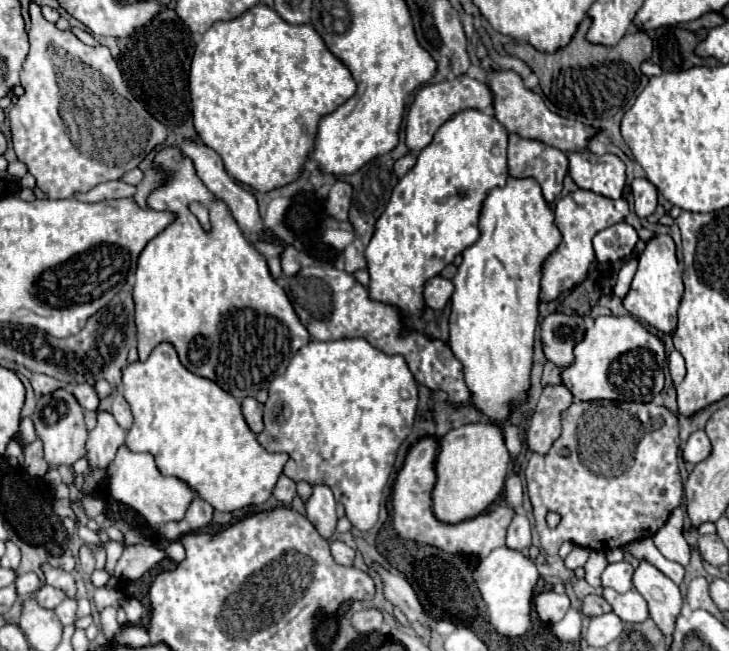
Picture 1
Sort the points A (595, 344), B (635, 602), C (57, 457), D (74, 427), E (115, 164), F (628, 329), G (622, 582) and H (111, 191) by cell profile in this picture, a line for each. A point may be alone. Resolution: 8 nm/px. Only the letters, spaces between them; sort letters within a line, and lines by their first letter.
A F
B
C D
E
G
H

